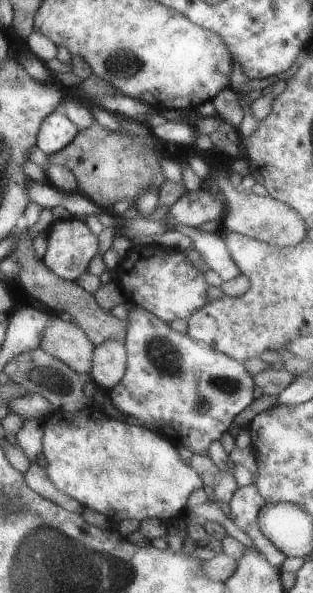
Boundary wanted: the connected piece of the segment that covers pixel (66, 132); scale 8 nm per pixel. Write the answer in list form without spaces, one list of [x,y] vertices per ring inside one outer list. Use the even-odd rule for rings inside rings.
[[[56,112],[43,123],[38,145],[49,156],[71,146],[78,139],[81,127],[62,112]]]

